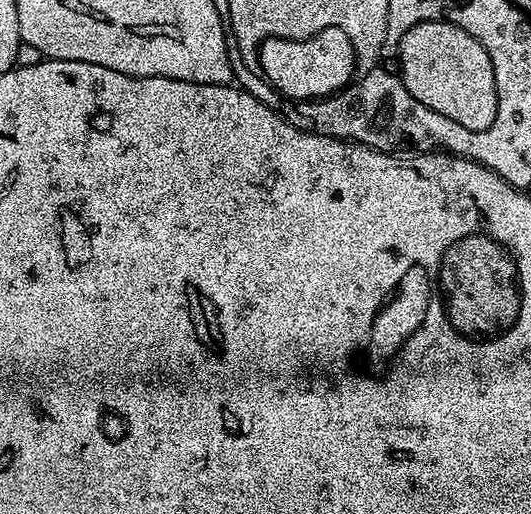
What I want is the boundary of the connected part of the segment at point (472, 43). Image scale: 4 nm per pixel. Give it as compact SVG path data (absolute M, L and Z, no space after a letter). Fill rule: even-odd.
M424 20L406 31L397 49L397 58L402 75L400 83L405 92L423 106L430 107L436 114L444 115L470 131L486 130L494 123L498 99L493 63L485 45L478 43L469 32L449 21Z

